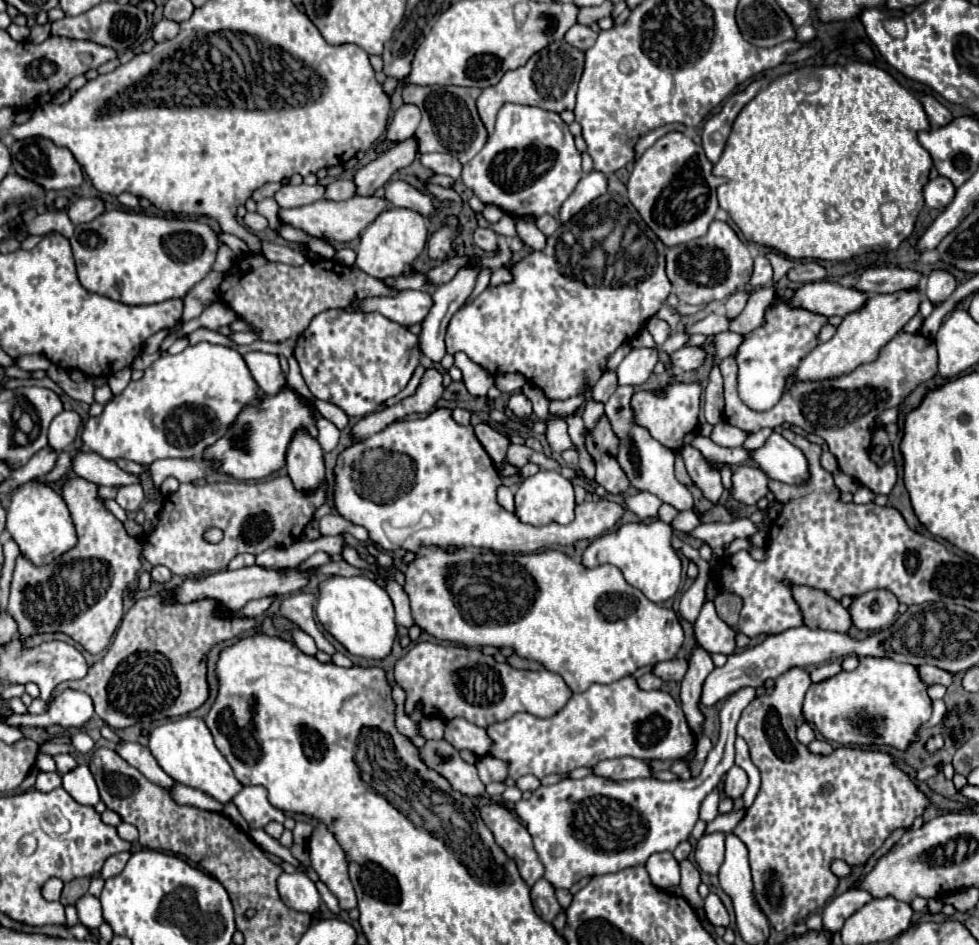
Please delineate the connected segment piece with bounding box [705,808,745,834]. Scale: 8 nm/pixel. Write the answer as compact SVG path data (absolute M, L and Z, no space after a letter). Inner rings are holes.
M745 808L735 810L735 812L731 812L731 814L721 814L721 816L717 816L713 822L707 824L705 834L713 834L713 832L733 832L733 828L739 824L739 820L743 818L743 814L745 814Z

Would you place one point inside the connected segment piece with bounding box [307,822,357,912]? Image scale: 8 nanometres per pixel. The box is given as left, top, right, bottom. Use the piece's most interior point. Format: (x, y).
(328, 859)

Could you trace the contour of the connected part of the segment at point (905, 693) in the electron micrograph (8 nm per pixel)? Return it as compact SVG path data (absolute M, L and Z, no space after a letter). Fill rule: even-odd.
M861 658L853 672L839 672L837 676L813 682L803 698L803 718L813 726L827 742L837 742L841 746L891 746L895 750L907 750L911 742L919 740L919 728L931 718L931 698L927 696L927 686L919 678L919 672L911 664L891 662L887 658Z

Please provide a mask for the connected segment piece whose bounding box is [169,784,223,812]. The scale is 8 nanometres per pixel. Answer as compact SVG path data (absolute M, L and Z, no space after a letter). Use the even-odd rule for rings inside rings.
M183 784L171 786L169 796L177 804L183 804L183 806L195 806L199 810L209 810L209 812L223 812L221 802L213 800L209 794L205 794L201 790L195 790L195 788L189 788L189 786L183 786Z

